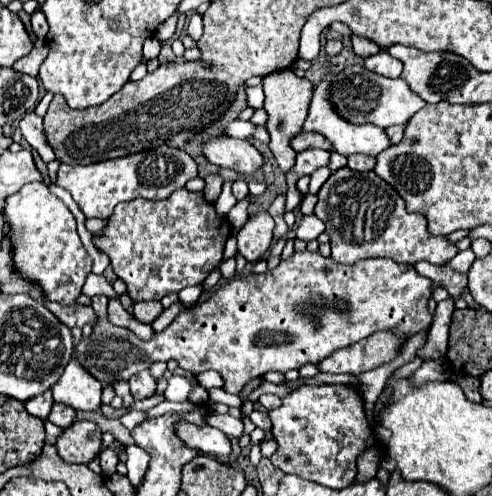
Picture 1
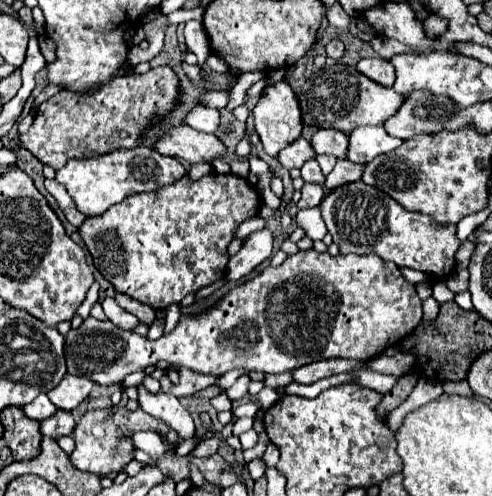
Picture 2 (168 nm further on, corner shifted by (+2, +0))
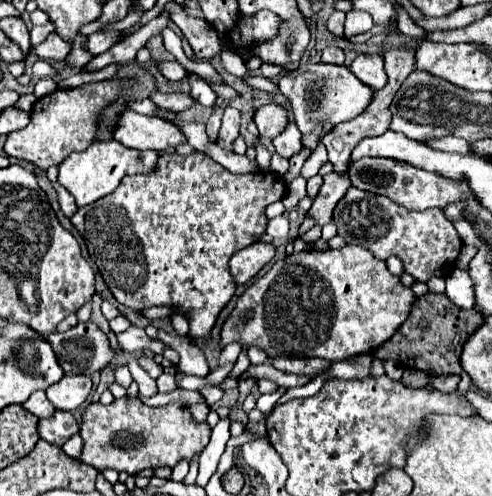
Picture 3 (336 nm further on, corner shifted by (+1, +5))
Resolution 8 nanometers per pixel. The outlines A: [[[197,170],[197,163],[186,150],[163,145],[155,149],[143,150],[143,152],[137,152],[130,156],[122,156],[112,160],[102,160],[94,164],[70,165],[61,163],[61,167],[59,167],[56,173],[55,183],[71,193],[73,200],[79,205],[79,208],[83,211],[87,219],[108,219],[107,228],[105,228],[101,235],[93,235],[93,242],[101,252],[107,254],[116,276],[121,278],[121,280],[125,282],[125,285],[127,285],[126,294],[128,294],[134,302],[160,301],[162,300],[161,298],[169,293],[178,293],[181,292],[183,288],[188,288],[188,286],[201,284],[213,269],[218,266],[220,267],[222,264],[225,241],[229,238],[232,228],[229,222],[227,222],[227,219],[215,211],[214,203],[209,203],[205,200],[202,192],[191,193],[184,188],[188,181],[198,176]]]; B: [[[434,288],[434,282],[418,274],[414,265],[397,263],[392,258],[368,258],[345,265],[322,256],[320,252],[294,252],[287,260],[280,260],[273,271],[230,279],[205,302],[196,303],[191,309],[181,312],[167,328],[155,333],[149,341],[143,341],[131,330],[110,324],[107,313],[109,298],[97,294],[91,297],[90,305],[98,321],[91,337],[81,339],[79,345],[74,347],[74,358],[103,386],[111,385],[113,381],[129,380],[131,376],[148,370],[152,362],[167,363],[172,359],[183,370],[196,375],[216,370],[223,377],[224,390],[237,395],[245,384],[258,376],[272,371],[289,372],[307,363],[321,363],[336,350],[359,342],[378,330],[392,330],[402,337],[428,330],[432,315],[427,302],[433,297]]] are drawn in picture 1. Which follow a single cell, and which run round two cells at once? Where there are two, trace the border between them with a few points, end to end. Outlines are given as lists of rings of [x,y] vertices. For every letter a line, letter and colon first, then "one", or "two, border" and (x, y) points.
A: two, border (183, 187), (163, 199), (136, 197), (120, 202), (108, 219)
B: one

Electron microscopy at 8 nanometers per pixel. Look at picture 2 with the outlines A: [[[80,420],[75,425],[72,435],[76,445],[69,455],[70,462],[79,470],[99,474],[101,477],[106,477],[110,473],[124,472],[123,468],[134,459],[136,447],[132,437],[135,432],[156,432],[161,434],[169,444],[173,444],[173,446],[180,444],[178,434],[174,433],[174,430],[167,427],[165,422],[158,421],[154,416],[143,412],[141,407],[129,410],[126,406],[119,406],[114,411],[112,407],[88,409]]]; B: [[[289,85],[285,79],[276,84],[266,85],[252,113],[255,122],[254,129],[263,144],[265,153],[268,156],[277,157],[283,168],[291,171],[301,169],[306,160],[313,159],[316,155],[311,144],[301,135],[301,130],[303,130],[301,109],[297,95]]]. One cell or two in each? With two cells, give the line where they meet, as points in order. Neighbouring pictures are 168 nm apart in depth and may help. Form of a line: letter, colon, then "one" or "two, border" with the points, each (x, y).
A: one
B: two, border (301, 136), (299, 135), (287, 144), (275, 156)

